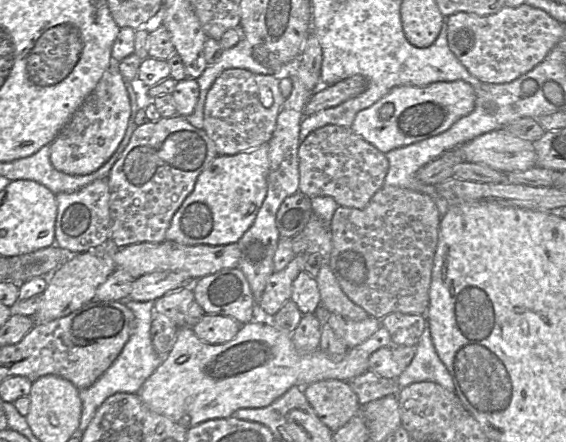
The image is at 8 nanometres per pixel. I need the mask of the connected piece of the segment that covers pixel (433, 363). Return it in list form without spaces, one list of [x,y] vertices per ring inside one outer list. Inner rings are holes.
[[[427,320],[416,345],[414,358],[396,380],[400,388],[416,382],[430,381],[441,385],[448,391],[455,391],[452,377],[435,351]]]

